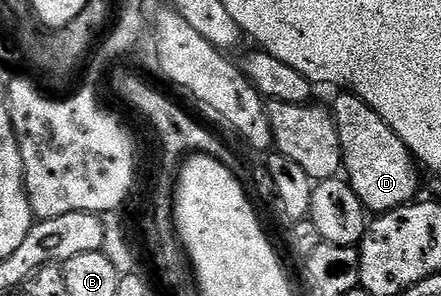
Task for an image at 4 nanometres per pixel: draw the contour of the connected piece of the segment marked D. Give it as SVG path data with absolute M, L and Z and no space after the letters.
M341 91L337 96L340 97L330 104L330 111L338 132L342 168L345 173L348 171L346 173L348 185L352 187L354 194L358 194L364 209L372 214L383 214L413 203L420 192L420 176L416 173L418 164L402 142L402 138L398 138L398 134L394 134L394 130L390 130L390 126L386 126L386 122L382 122L382 118L378 118L378 114L370 110L370 106L366 106L366 102L362 102L351 92Z

